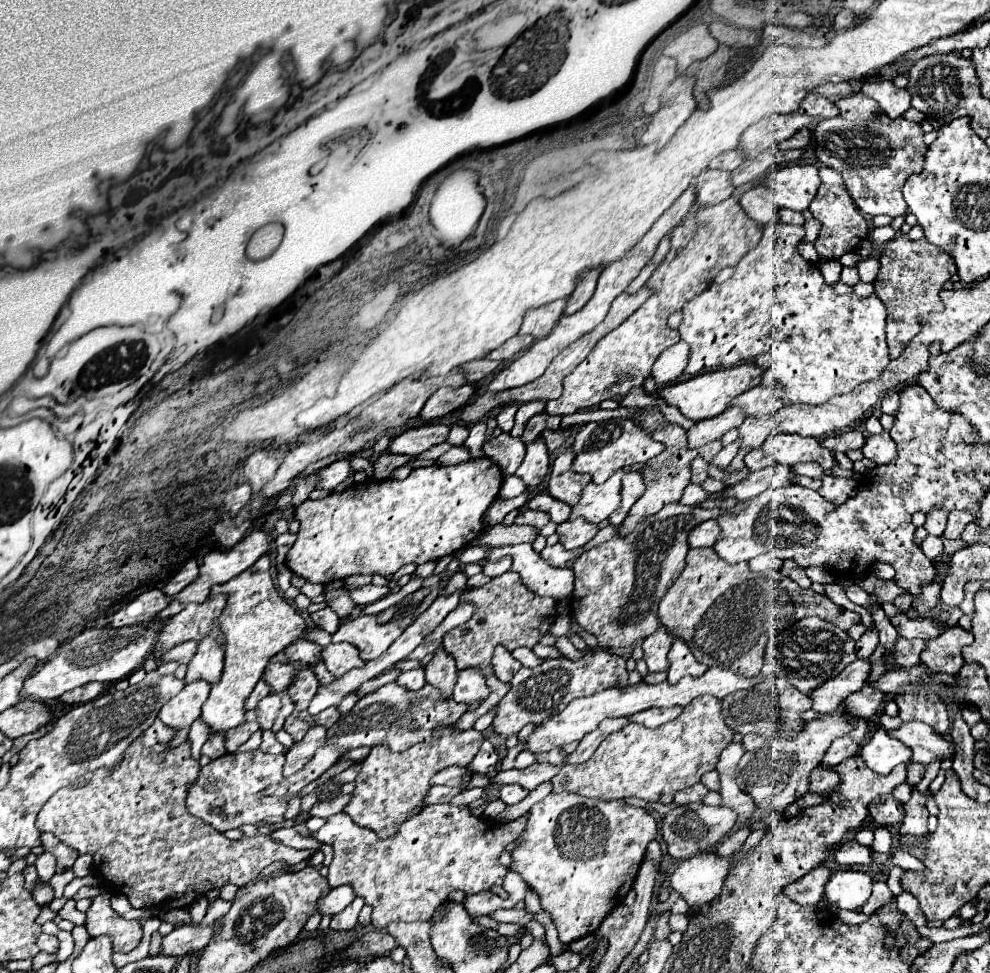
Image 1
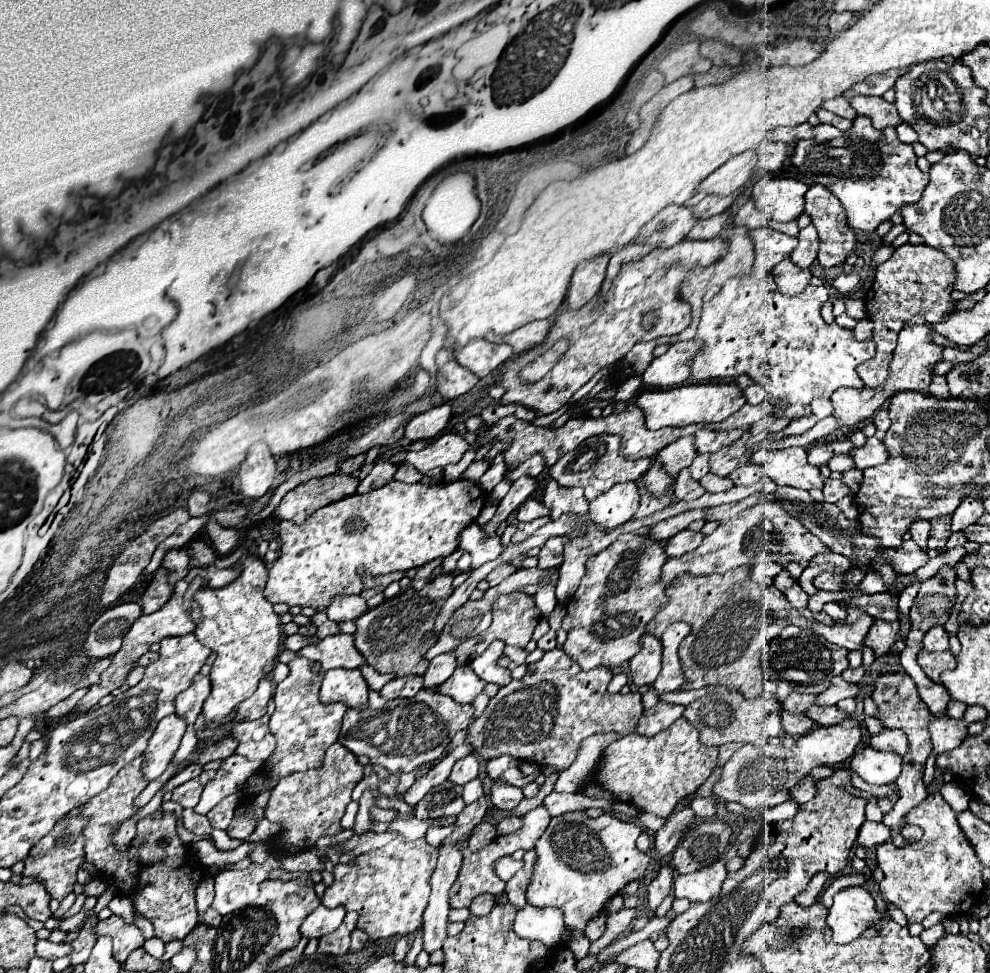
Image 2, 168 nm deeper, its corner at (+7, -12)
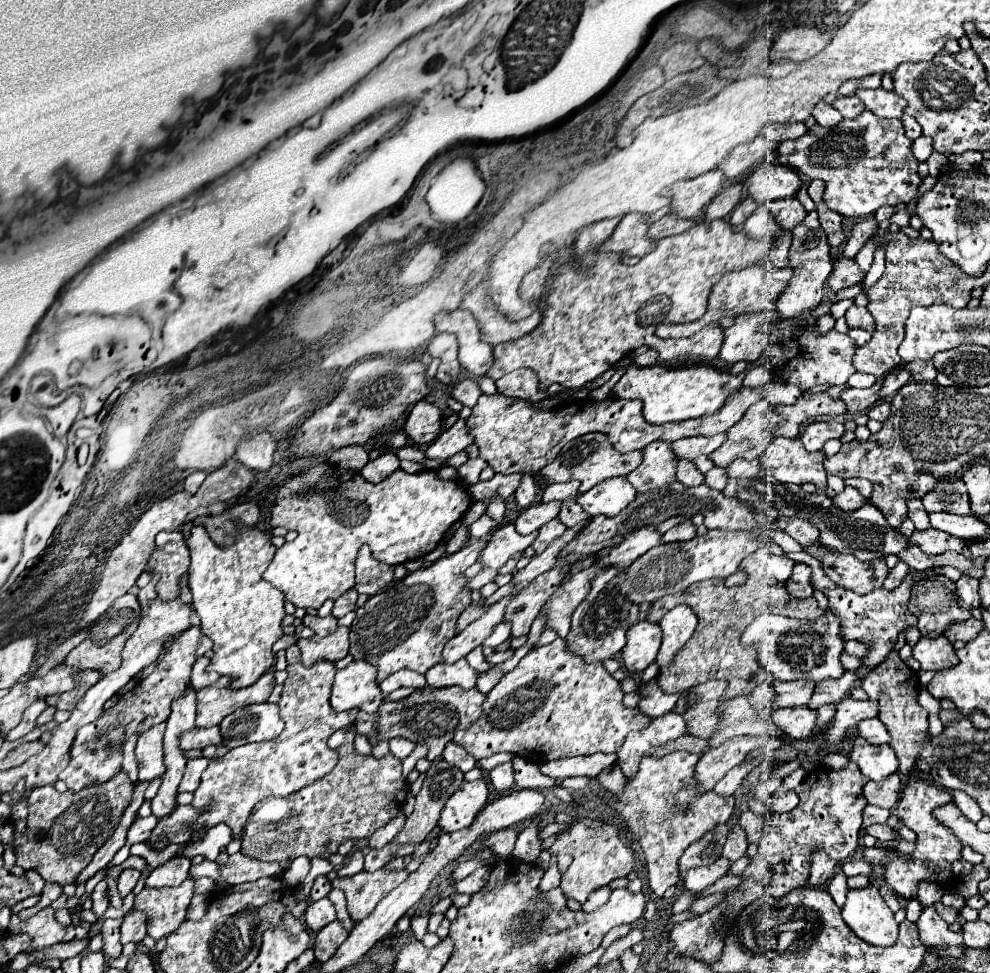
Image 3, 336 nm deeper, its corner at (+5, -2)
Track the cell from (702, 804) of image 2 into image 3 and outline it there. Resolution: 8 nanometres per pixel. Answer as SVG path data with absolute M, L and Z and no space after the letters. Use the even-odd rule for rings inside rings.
M742 764L742 766L736 766L736 768L732 768L714 788L712 788L712 792L716 792L718 796L732 796L734 792L736 792L736 788L740 786L740 782L742 782L742 778L752 770L754 766L752 764Z

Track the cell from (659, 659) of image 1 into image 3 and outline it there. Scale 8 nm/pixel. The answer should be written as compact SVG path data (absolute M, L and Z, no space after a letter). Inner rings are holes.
M642 620L628 630L626 638L628 642L622 650L624 666L630 674L640 674L658 656L658 648L662 644L662 630L658 624Z

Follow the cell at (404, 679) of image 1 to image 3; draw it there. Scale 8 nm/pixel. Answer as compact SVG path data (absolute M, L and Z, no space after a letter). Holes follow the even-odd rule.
M398 670L396 674L388 676L382 684L380 684L380 690L384 694L390 694L392 690L396 688L402 688L402 686L408 686L408 688L422 688L426 686L426 680L420 672L412 672L412 670Z

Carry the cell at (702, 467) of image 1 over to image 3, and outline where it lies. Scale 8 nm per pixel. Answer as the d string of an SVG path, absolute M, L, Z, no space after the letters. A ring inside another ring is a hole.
M680 460L678 462L676 476L684 486L700 486L700 484L704 484L704 474L698 472L694 462L690 462L690 460Z

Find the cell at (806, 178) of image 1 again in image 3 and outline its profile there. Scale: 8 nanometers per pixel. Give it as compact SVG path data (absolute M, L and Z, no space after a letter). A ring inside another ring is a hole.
M762 164L750 174L750 196L760 202L772 202L772 200L784 200L794 198L796 192L802 188L802 180L798 172L794 172L788 166L778 164Z

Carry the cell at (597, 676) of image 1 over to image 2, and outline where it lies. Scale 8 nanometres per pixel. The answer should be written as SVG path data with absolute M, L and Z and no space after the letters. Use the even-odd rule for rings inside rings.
M562 648L550 650L540 662L528 666L524 678L508 682L490 698L482 716L468 726L466 742L484 760L508 754L562 772L576 760L588 736L608 732L626 736L636 730L642 716L640 694L610 694L606 690L610 678L612 672L606 666L582 670Z

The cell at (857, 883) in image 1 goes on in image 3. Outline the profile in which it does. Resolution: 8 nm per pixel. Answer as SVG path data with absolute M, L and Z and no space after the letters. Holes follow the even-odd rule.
M876 886L848 890L842 920L868 944L888 946L896 942L898 922Z

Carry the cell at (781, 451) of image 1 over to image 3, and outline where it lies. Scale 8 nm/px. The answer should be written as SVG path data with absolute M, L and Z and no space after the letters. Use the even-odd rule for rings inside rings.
M776 438L762 454L762 468L774 474L778 482L812 482L818 488L824 488L826 470L822 460L822 452L808 452L798 438Z

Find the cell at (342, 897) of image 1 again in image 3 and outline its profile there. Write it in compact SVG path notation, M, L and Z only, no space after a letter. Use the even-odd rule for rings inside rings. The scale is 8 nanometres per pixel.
M320 898L320 900L312 902L308 906L308 912L306 912L306 918L304 918L306 926L312 932L322 930L326 924L330 924L334 920L336 920L336 908L334 908L334 904L328 898Z

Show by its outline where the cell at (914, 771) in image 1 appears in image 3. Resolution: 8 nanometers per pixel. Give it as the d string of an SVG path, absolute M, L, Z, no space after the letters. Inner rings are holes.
M834 752L834 754L828 754L824 760L822 760L822 764L826 766L826 768L830 768L830 770L844 770L846 766L848 766L848 756L844 756L844 754L838 754L838 752Z

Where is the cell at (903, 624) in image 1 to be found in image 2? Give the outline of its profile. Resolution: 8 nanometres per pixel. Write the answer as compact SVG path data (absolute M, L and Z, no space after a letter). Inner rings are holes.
M934 626L926 636L924 636L924 648L926 650L938 650L938 652L944 652L948 650L948 632L944 626Z

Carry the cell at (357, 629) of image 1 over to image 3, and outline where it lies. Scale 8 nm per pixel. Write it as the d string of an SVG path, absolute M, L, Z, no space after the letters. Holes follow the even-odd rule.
M338 628L330 636L312 636L310 640L298 640L298 648L302 652L304 664L312 664L312 660L342 660L348 654L350 640L348 640L348 628Z

